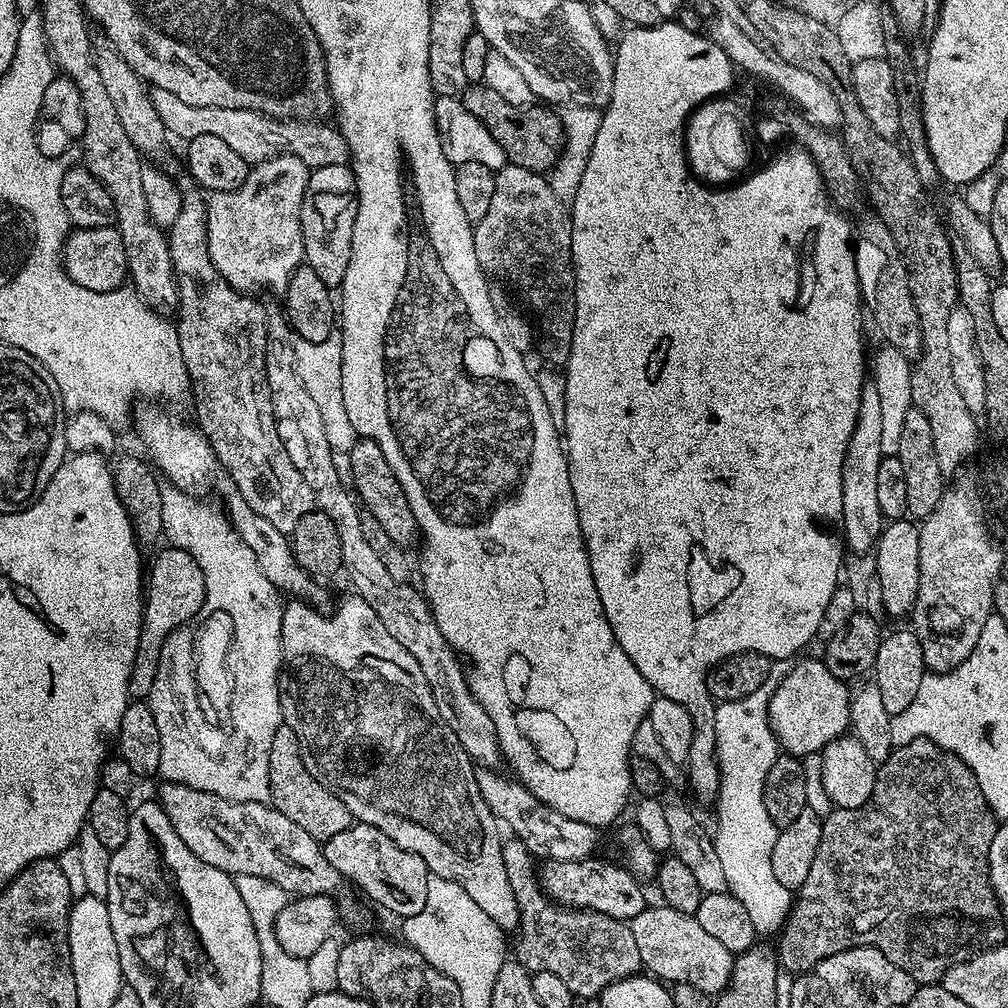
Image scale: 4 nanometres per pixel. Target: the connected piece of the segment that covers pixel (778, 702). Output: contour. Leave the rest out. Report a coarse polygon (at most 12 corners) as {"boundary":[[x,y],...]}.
{"boundary":[[823,659],[773,687],[768,721],[797,758],[847,733],[849,687]]}

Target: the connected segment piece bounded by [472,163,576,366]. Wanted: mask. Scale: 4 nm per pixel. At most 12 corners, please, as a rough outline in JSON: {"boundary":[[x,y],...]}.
{"boundary":[[495,169],[474,225],[484,275],[541,316],[549,365],[576,313],[572,217],[547,179]]}

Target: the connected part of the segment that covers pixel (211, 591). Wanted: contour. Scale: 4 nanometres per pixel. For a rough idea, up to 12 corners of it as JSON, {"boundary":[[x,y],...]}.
{"boundary":[[161,487],[205,601],[146,702],[159,775],[269,803],[285,601],[219,507]]}

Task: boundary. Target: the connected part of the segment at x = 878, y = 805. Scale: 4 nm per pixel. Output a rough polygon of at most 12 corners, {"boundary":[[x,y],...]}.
{"boundary":[[926,738],[833,807],[778,936],[917,985],[1005,943],[997,817]]}

